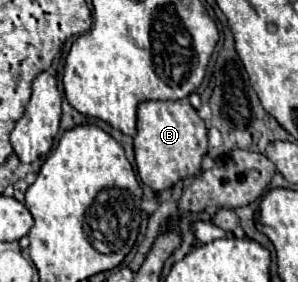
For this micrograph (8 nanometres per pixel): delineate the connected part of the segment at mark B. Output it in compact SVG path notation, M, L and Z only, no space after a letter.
M188 99L180 101L144 101L138 105L138 133L134 137L134 153L138 175L144 185L154 191L170 189L176 181L198 177L202 157L208 151L208 133L198 111Z

